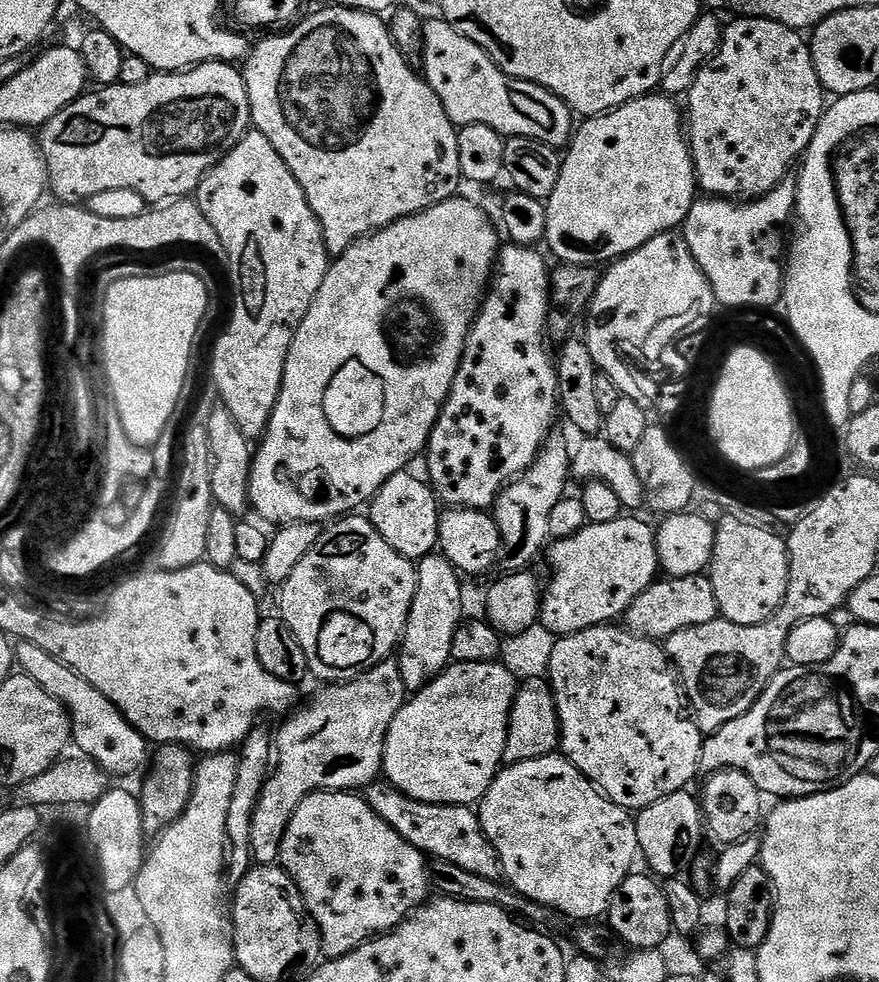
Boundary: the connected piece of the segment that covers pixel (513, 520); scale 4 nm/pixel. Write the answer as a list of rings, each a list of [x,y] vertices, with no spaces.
[[[553,434],[548,437],[528,471],[519,477],[518,482],[509,483],[496,497],[494,515],[500,531],[502,564],[505,564],[508,572],[527,569],[531,565],[528,563],[540,551],[540,555],[545,551],[550,540],[550,513],[569,491],[568,480],[570,481],[571,471],[570,444],[568,448],[567,442],[559,434]]]

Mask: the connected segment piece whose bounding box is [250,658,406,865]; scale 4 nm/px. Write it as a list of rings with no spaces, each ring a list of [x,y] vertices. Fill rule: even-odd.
[[[389,658],[353,680],[321,688],[324,689],[305,708],[297,707],[283,721],[280,733],[275,733],[276,765],[264,784],[250,822],[250,850],[257,865],[275,865],[279,861],[280,843],[290,818],[311,792],[364,790],[381,775],[384,739],[394,714],[402,710],[406,699],[399,663]]]

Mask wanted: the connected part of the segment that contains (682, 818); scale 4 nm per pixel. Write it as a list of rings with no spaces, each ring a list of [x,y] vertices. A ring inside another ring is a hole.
[[[685,790],[670,794],[650,806],[639,809],[635,817],[640,856],[653,868],[651,871],[657,877],[679,877],[697,863],[696,855],[700,852],[700,843],[706,840],[706,825],[704,813],[700,811],[700,801],[690,793],[691,791]]]

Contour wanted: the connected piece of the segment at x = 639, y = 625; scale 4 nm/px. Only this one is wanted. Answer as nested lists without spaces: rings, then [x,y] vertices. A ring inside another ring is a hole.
[[[707,575],[660,578],[629,606],[626,624],[637,636],[663,642],[669,636],[678,634],[678,630],[686,630],[690,626],[702,626],[717,619],[719,610],[718,602],[714,598],[714,586]]]

